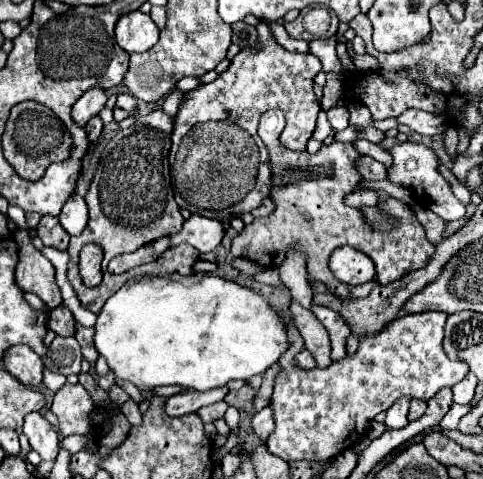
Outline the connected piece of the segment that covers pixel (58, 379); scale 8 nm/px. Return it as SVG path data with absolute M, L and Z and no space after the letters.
M44 370L44 386L48 388L48 390L52 390L52 392L56 392L58 388L62 388L64 386L64 382L66 382L66 376L60 376L60 374L54 374L54 372L50 372L50 370Z

